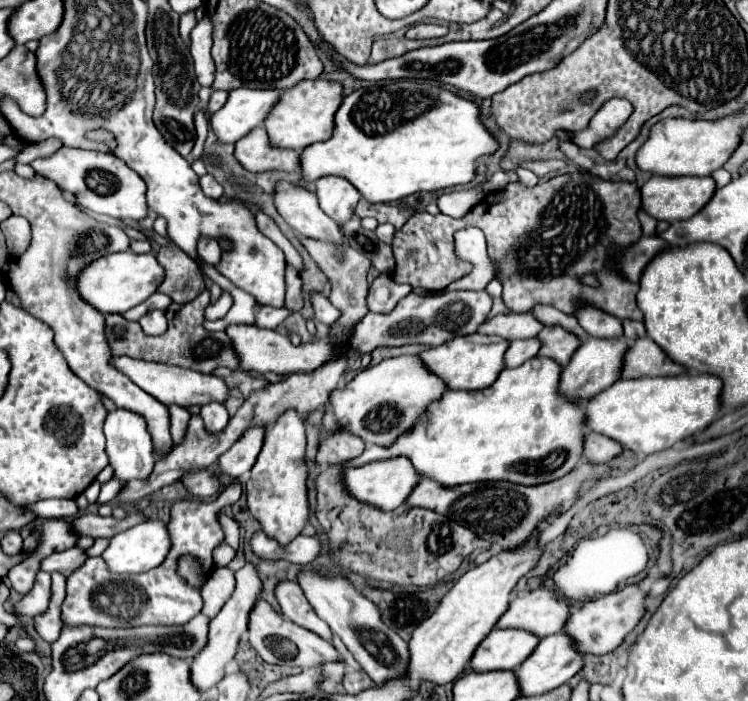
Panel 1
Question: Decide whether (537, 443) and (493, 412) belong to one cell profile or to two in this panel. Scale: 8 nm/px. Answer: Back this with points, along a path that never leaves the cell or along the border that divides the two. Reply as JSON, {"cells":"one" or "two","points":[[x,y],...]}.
{"cells":"one","points":[[519,422]]}

